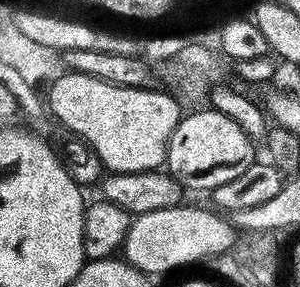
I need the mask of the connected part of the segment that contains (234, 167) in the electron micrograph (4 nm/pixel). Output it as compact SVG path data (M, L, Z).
M217 107L202 109L199 113L187 112L179 121L168 143L165 168L177 179L183 190L206 189L212 191L231 179L238 178L248 167L256 164L255 142L251 141L237 123L232 123Z

